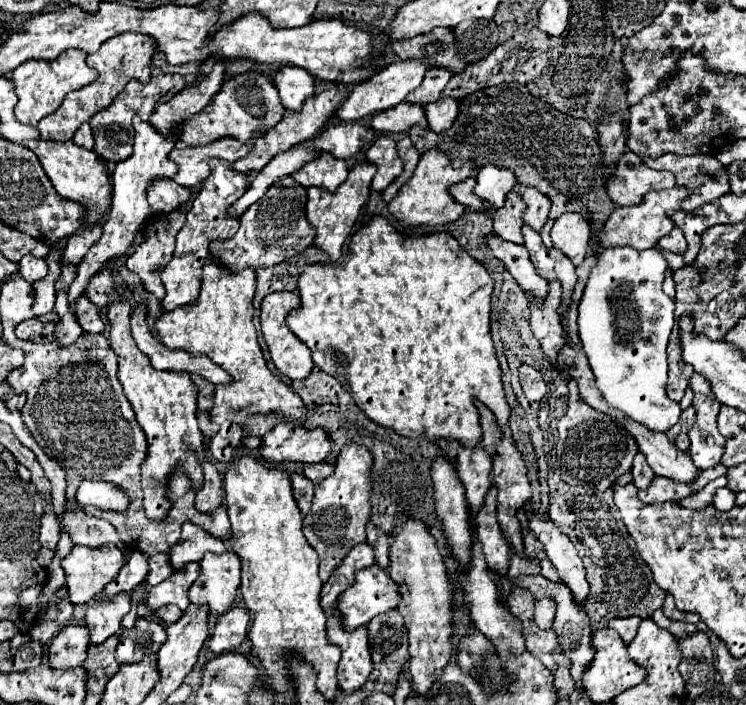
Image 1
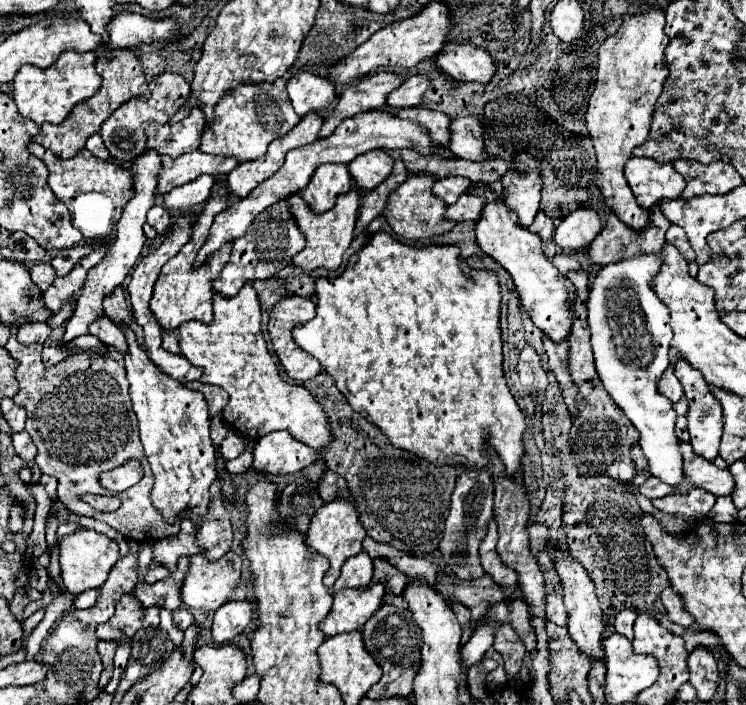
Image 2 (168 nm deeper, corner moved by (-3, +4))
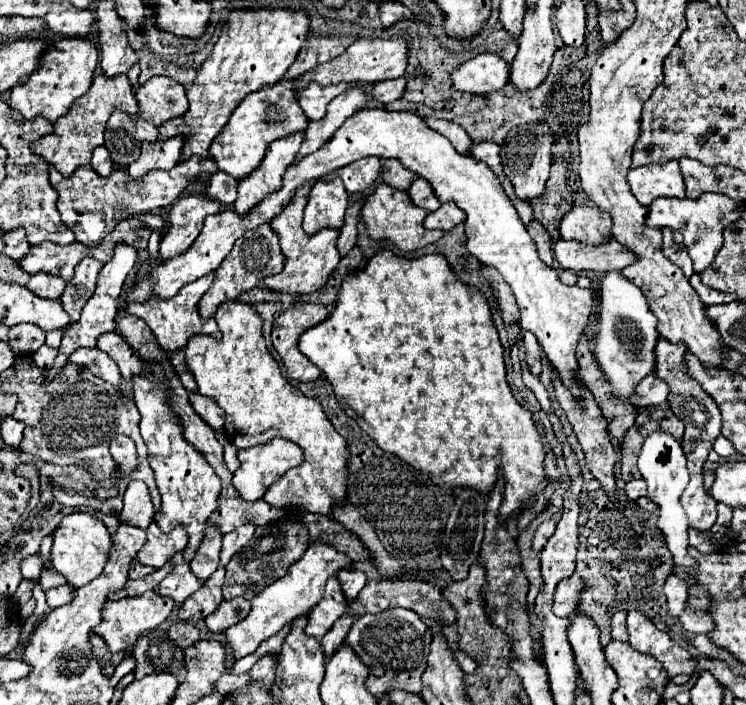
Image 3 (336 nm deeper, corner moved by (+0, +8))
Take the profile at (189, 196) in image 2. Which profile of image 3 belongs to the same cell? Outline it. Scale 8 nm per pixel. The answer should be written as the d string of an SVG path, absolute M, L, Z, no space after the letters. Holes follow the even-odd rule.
M216 172L206 182L206 196L220 200L224 206L230 206L236 200L236 186L238 186L238 180L234 180L230 174Z

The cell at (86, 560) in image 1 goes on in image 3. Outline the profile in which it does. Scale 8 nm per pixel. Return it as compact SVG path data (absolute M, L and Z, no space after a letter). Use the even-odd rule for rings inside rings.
M72 512L62 518L52 538L54 538L52 540L52 564L60 574L66 576L68 584L78 588L78 586L86 586L96 576L100 576L106 564L106 552L110 550L110 532L106 530L102 520L98 520L90 512Z

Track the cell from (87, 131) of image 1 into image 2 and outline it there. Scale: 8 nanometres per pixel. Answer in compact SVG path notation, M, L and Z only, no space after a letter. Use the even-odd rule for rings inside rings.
M93 134L93 136L87 140L85 148L87 148L93 156L97 156L97 158L101 158L101 160L107 160L107 158L109 158L109 152L107 152L107 148L103 146L103 140L101 140L99 134Z

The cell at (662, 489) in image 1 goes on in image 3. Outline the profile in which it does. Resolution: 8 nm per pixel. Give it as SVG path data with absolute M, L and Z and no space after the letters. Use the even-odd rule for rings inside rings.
M642 478L640 480L630 480L630 482L626 482L624 492L626 492L628 500L638 500L640 496L646 496L646 482Z

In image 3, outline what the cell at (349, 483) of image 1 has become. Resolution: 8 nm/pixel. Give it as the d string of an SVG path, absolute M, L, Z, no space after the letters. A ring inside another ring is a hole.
M312 544L306 550L306 554L302 556L302 560L292 564L290 572L284 578L266 586L260 594L256 594L252 598L250 614L240 624L236 624L224 632L234 658L240 660L248 654L254 654L256 648L264 640L268 640L272 634L276 634L284 624L292 622L296 616L306 616L310 612L310 608L314 608L314 604L318 604L318 600L322 598L326 580L350 564L352 564L352 560L348 556L340 554L330 544Z

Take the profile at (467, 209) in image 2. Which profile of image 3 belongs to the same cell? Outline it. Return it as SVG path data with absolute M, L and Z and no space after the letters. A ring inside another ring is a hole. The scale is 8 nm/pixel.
M442 204L436 212L430 212L424 220L424 228L428 230L452 230L454 226L458 226L460 222L464 222L464 212L456 206L456 204Z

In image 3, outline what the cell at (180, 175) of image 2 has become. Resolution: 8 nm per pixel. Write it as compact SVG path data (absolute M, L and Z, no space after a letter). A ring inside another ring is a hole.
M190 160L190 164L176 164L170 172L150 172L150 176L144 176L142 180L130 180L124 170L114 170L108 178L102 178L90 166L78 168L74 176L64 178L56 168L50 168L50 182L60 194L58 212L62 216L62 222L76 234L76 242L98 246L116 228L118 222L128 220L134 214L172 206L190 184L186 176L198 176L198 172L206 172L206 176L210 176L218 172L218 166L214 160L206 160L206 164Z

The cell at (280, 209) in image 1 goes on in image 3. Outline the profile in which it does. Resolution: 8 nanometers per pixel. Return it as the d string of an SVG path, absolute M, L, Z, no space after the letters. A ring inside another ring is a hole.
M264 224L262 228L254 228L254 230L246 232L242 238L236 240L230 256L222 262L222 268L218 268L212 286L200 298L200 302L198 302L198 314L202 318L212 318L216 314L216 310L218 310L220 304L236 300L242 292L252 290L266 276L278 274L282 268L284 268L282 250L278 248L278 236L274 236L274 230L270 228L270 224Z

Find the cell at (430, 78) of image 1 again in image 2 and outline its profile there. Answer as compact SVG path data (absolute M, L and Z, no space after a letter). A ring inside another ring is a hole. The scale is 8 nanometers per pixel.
M413 74L401 84L401 88L393 90L393 94L387 98L387 104L393 108L409 108L409 106L419 106L421 98L429 90L431 82L425 74Z

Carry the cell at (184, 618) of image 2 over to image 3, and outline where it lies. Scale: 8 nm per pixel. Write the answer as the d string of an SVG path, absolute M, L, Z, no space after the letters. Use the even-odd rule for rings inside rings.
M176 622L176 624L172 624L168 636L170 636L170 638L176 642L176 646L182 648L182 650L194 646L194 644L200 640L198 628L196 628L194 624L190 624L190 622Z

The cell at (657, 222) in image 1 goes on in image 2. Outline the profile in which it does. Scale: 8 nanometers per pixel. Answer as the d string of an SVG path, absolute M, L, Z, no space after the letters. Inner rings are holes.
M657 204L649 210L649 224L645 228L631 228L629 224L621 222L619 216L613 212L609 214L607 218L607 224L605 228L599 232L599 236L589 244L589 262L591 264L599 264L599 266L605 266L605 264L611 264L611 262L617 262L617 260L623 260L625 256L631 256L631 254L639 254L639 252L659 252L665 244L665 232L669 230L671 222L661 216Z

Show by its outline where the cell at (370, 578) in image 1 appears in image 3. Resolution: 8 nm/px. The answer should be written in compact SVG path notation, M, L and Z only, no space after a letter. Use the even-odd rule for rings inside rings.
M332 576L326 582L326 590L324 590L322 600L310 610L308 624L306 624L304 632L312 638L322 638L332 628L332 624L340 616L346 614L346 608L348 608L348 602L342 596L342 588L338 584L338 578Z

